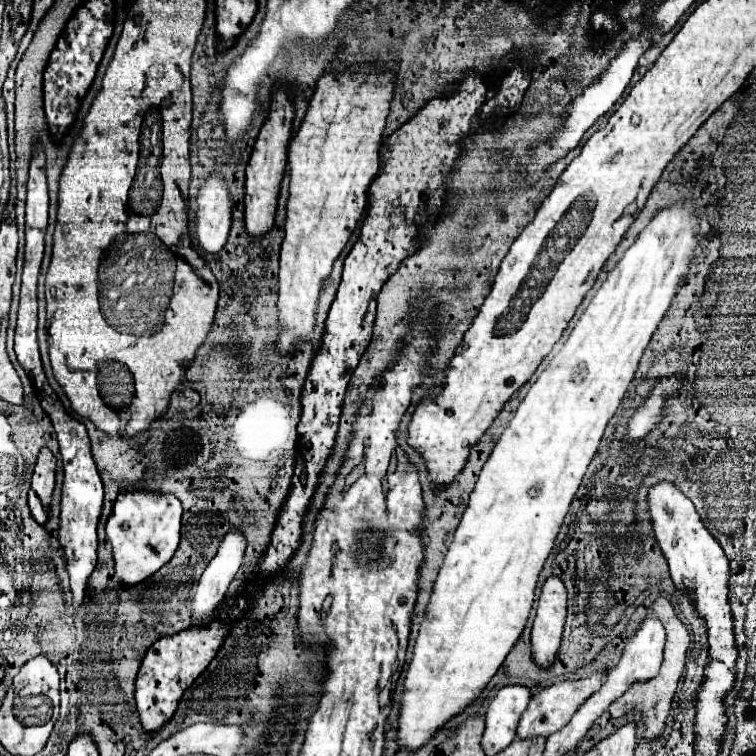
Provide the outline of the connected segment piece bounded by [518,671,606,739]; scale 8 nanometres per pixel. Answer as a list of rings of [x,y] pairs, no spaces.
[[[598,671],[586,679],[578,679],[578,681],[562,681],[562,683],[554,683],[542,691],[538,691],[530,703],[528,709],[524,711],[520,723],[518,723],[518,737],[520,739],[536,739],[536,737],[550,737],[552,733],[560,731],[566,723],[570,723],[572,715],[578,711],[578,707],[582,703],[586,703],[586,699],[590,695],[594,695],[598,691],[598,687],[602,687],[602,679],[606,677],[606,673]]]

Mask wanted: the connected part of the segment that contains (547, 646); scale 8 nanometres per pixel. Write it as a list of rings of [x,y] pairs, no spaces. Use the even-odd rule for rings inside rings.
[[[548,577],[540,599],[532,627],[532,661],[548,669],[560,649],[562,627],[566,621],[566,589],[558,577]]]

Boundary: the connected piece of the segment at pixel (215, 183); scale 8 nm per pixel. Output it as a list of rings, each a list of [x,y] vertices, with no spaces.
[[[210,175],[200,187],[198,195],[198,223],[196,233],[200,247],[206,253],[218,253],[228,239],[232,225],[230,199],[220,175]]]

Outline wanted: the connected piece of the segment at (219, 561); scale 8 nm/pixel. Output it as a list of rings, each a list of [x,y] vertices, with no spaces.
[[[230,529],[220,547],[216,557],[208,563],[206,571],[202,573],[196,589],[196,597],[192,601],[192,615],[194,617],[208,617],[216,611],[216,607],[226,599],[228,585],[236,577],[236,571],[242,565],[242,557],[246,551],[246,537],[240,529]]]

